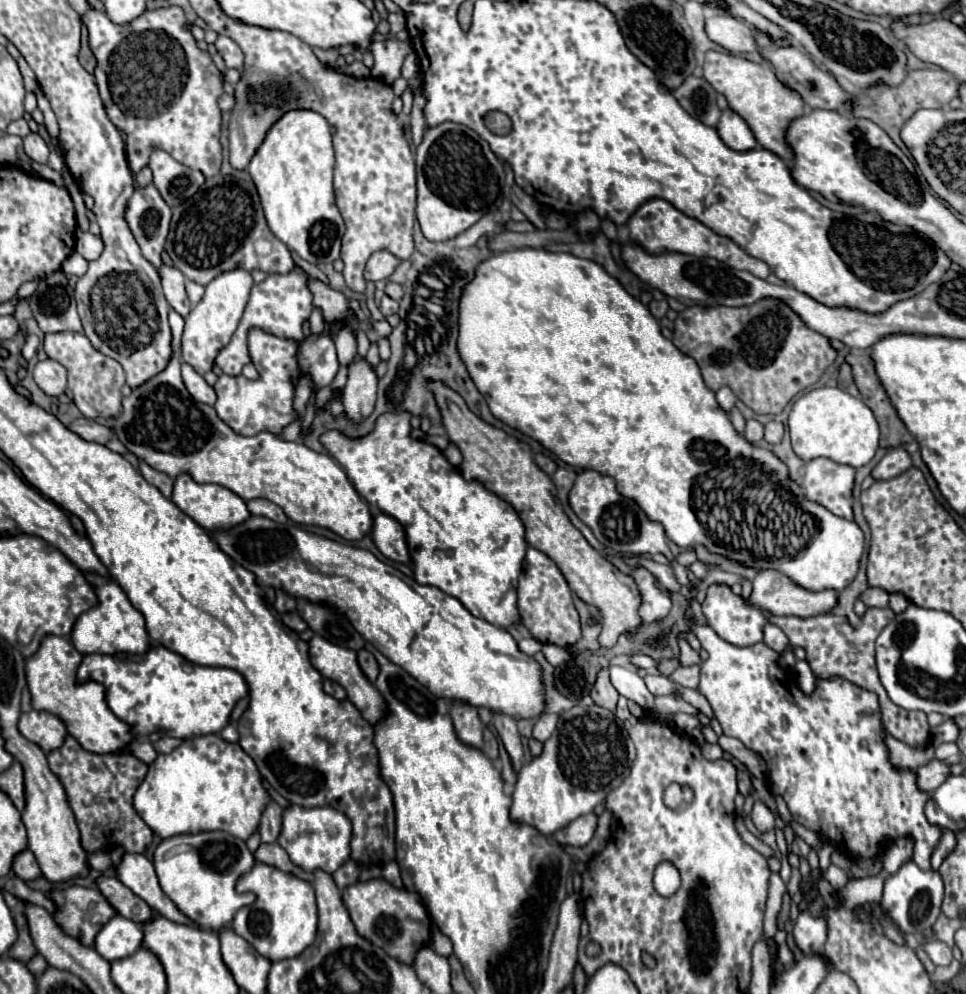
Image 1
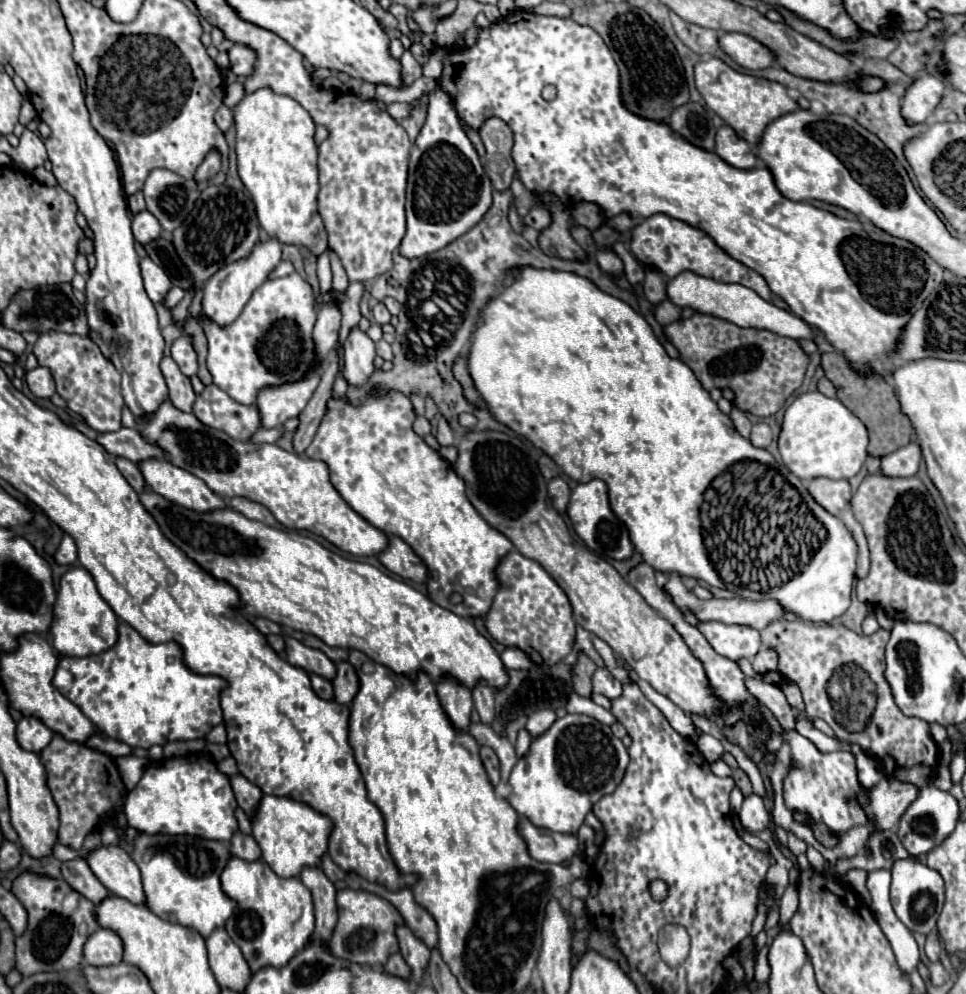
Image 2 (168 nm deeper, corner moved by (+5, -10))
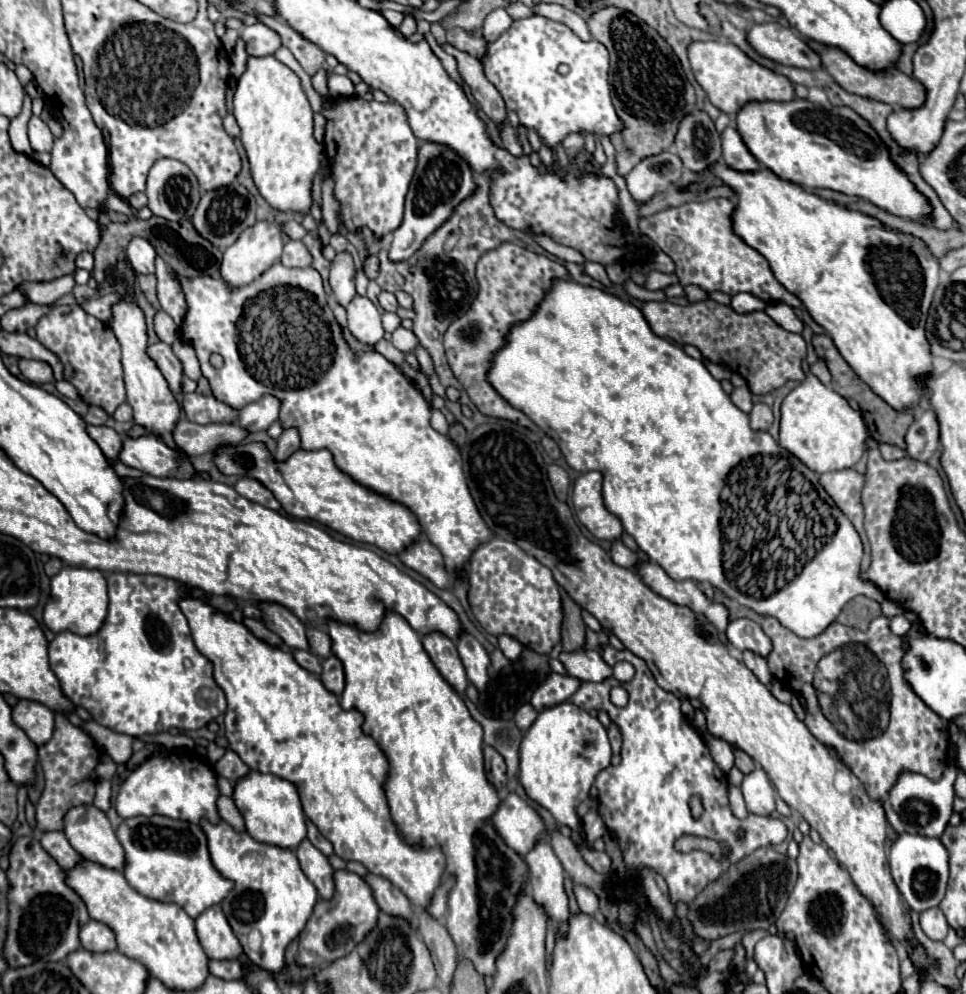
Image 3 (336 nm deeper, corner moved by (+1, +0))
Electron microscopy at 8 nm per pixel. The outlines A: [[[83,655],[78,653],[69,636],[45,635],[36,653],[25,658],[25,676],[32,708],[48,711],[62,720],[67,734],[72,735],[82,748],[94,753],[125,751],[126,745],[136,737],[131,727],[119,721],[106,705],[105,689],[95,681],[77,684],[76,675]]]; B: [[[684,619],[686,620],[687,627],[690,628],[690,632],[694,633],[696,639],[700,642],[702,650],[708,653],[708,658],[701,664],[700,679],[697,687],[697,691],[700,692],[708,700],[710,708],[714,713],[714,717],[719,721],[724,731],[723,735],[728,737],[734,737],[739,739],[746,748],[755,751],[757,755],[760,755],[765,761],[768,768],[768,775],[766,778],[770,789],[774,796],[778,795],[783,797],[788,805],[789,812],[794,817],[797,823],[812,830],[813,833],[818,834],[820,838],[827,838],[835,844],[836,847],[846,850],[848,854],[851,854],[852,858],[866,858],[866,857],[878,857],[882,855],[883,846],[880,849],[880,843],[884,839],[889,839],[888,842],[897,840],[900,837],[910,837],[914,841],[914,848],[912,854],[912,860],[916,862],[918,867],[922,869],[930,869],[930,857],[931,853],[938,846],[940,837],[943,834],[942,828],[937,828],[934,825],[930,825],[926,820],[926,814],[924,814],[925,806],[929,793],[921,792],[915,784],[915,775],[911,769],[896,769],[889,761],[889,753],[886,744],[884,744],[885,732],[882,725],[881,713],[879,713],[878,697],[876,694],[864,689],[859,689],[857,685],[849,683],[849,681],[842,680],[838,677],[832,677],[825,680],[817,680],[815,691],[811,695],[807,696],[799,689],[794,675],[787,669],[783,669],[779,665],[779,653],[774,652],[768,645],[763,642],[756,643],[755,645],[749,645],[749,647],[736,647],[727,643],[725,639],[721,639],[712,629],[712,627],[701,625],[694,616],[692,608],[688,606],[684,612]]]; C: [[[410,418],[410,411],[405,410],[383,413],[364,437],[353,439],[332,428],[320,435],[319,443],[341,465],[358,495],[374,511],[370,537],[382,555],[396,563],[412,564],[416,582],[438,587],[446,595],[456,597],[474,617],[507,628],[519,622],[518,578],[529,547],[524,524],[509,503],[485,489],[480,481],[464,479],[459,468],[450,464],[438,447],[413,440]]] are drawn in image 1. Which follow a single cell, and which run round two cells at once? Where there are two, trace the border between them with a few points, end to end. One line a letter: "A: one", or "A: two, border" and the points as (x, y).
A: one
B: one
C: two, border (374, 511), (389, 514), (405, 530), (411, 563)

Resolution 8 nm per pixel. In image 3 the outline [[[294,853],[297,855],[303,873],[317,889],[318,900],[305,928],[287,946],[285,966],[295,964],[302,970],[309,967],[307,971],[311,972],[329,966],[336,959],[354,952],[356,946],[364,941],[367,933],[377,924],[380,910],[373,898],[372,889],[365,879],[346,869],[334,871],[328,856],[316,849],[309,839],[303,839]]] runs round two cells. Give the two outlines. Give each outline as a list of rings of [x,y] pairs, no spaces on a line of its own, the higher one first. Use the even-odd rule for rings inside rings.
[[[306,838],[299,843],[294,853],[297,855],[303,873],[317,889],[318,898],[331,899],[335,892],[334,869],[329,863],[328,856],[323,855]]]
[[[346,869],[333,873],[335,892],[331,899],[318,898],[313,914],[309,916],[305,928],[291,941],[285,951],[285,966],[297,965],[309,972],[319,970],[336,959],[354,952],[357,945],[364,941],[367,933],[377,924],[380,910],[373,898],[371,887],[365,879]]]

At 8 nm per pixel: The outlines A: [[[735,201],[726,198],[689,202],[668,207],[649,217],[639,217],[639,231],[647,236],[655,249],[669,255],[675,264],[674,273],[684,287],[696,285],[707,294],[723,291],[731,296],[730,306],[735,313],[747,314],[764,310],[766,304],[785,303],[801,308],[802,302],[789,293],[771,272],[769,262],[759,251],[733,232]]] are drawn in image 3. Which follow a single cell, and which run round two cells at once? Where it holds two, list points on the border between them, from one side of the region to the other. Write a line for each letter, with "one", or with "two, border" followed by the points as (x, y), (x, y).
A: two, border (731, 296), (737, 292), (751, 292), (766, 303)

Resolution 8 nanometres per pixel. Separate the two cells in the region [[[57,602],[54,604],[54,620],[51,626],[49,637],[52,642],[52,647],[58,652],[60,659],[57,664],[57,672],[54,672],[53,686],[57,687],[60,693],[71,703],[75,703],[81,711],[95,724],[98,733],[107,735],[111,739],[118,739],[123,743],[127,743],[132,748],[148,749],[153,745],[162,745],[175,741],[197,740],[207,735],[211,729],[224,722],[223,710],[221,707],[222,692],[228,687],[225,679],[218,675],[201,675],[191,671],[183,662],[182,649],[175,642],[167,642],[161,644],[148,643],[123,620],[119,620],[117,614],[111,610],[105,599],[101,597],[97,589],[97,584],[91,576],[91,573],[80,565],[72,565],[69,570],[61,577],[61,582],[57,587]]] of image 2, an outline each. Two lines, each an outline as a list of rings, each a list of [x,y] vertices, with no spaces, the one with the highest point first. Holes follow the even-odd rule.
[[[72,565],[61,577],[54,604],[54,620],[49,637],[59,656],[97,655],[117,644],[120,620],[101,597],[91,573],[80,565]]]
[[[120,620],[117,644],[107,651],[81,657],[60,656],[53,686],[83,711],[95,724],[98,733],[118,739],[132,748],[149,750],[153,745],[197,740],[224,722],[222,692],[228,683],[218,675],[201,675],[191,671],[183,662],[182,649],[177,643],[148,643],[131,625]]]

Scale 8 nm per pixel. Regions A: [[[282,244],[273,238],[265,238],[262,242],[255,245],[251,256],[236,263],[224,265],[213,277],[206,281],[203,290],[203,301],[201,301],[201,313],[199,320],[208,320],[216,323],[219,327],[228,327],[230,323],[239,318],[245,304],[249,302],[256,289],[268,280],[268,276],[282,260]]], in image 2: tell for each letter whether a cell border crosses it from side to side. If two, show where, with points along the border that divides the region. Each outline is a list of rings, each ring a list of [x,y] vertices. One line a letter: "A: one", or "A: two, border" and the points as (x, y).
A: one

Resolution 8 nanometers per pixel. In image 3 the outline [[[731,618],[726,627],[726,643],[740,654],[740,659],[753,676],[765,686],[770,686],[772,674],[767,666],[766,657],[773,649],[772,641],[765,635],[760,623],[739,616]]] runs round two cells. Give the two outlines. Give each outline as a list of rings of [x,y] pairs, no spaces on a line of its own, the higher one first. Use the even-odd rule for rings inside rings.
[[[739,616],[740,619],[731,618],[726,627],[726,643],[737,653],[749,650],[766,658],[773,649],[772,641],[765,635],[760,623]]]
[[[746,650],[740,653],[740,659],[744,663],[750,672],[753,673],[753,676],[757,677],[757,680],[765,686],[770,686],[772,681],[772,674],[767,666],[767,660],[761,655],[757,655],[752,651]]]

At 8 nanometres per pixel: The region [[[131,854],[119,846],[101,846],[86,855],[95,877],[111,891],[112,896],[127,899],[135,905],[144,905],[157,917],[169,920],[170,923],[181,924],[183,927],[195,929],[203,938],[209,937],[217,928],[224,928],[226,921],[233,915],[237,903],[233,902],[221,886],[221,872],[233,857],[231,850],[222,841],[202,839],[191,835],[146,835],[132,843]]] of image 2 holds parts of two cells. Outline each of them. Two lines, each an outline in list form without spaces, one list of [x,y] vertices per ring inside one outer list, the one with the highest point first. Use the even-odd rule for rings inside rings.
[[[142,833],[132,843],[132,848],[130,856],[141,872],[145,906],[154,915],[193,928],[203,938],[217,928],[224,928],[237,908],[237,903],[221,886],[221,872],[233,857],[226,844],[201,836]]]
[[[101,846],[86,855],[85,861],[106,890],[111,891],[112,896],[145,906],[140,869],[125,849]]]

